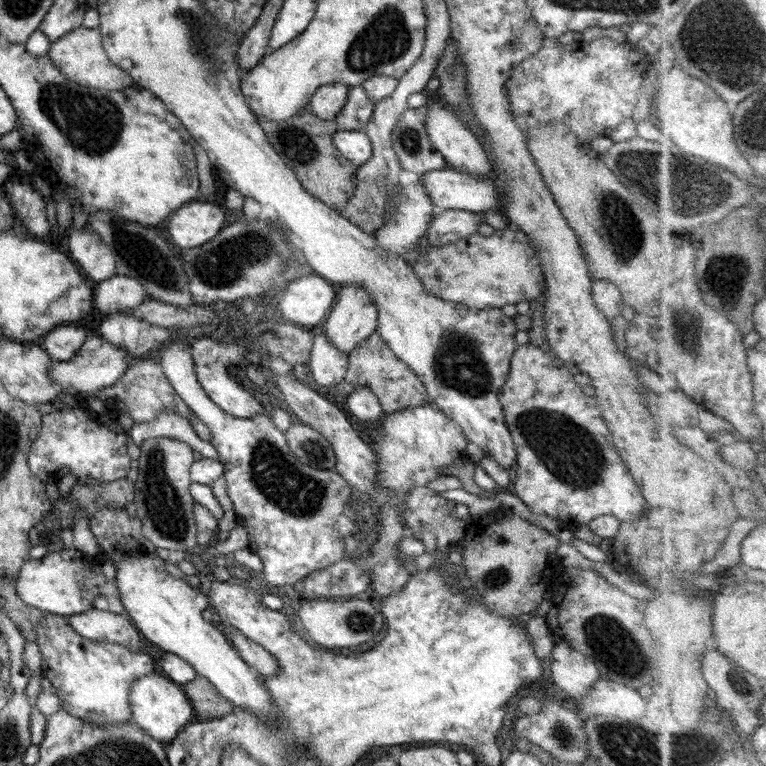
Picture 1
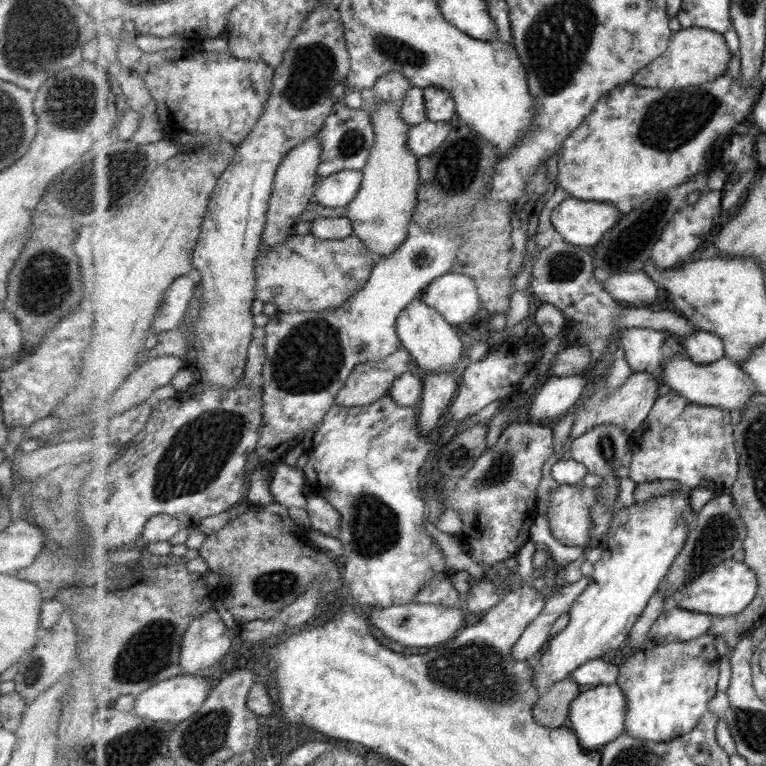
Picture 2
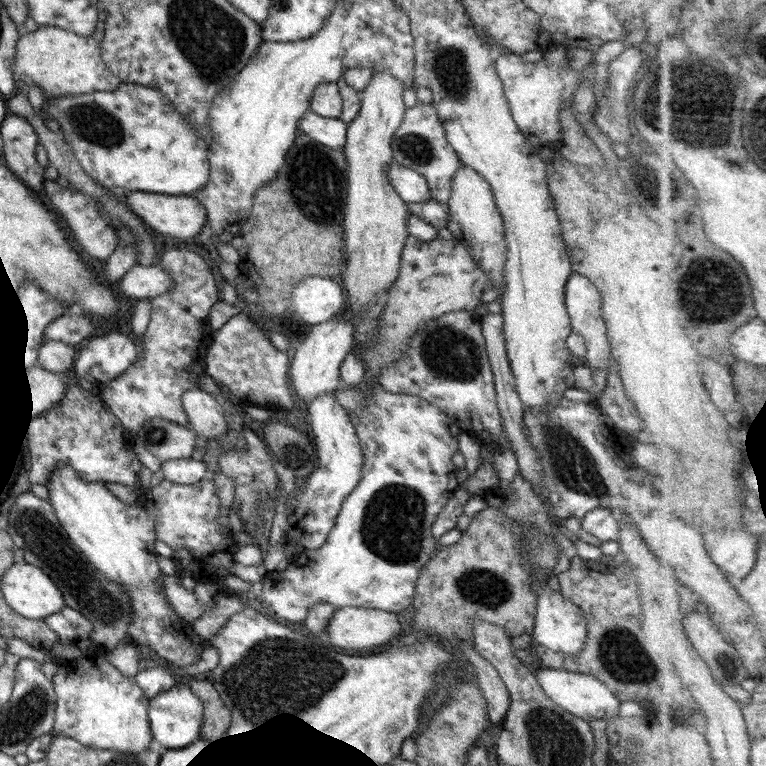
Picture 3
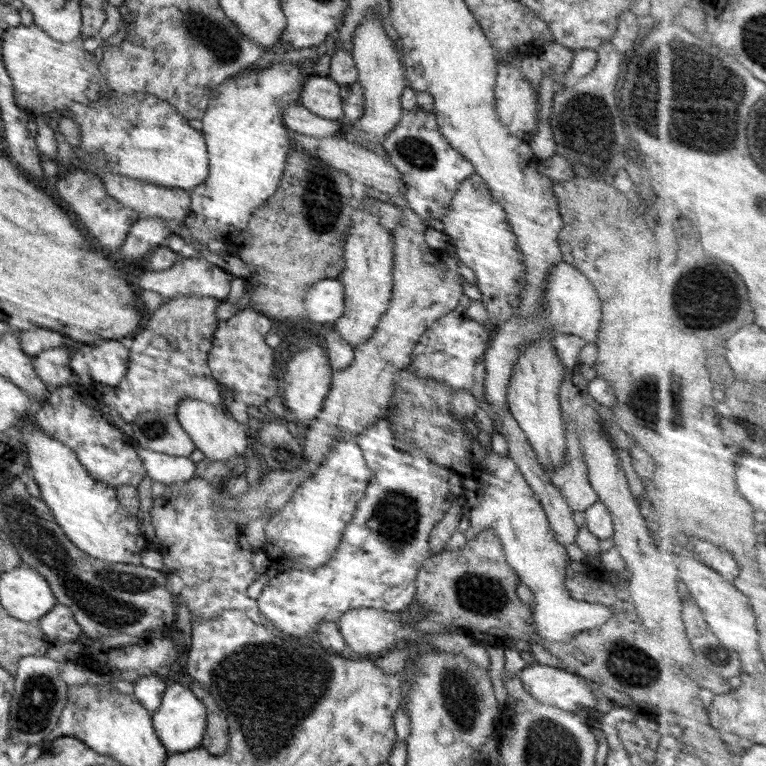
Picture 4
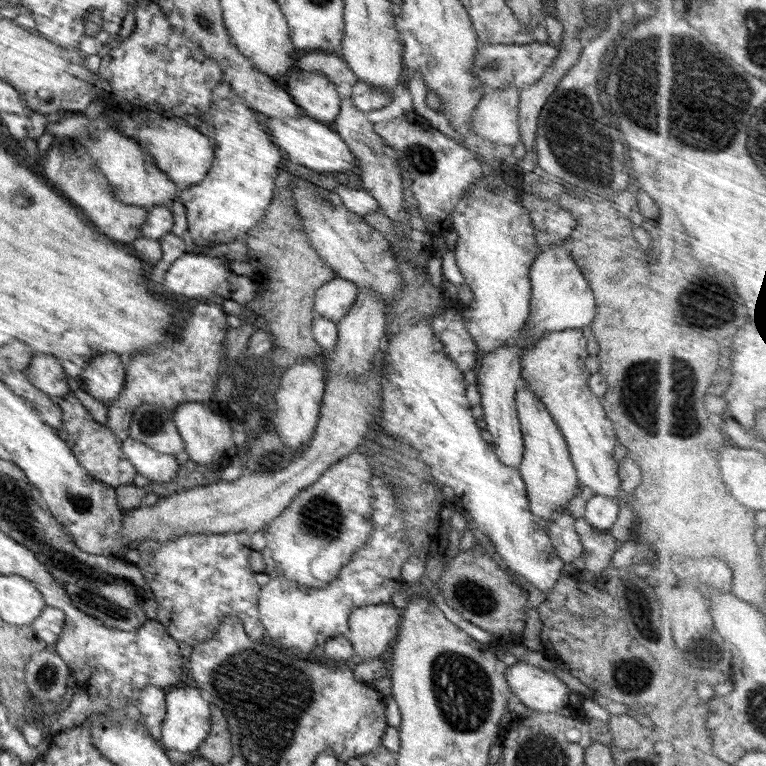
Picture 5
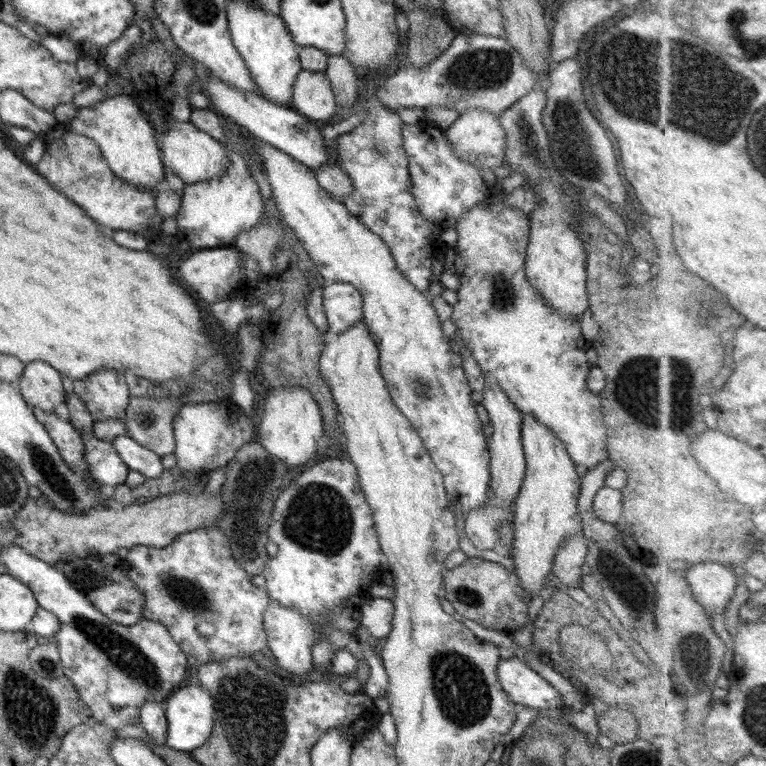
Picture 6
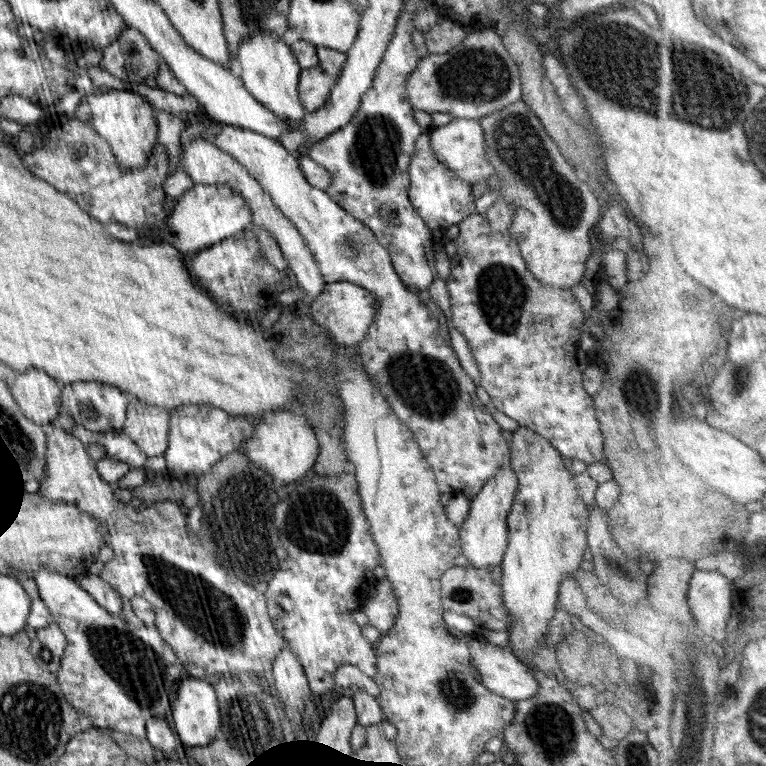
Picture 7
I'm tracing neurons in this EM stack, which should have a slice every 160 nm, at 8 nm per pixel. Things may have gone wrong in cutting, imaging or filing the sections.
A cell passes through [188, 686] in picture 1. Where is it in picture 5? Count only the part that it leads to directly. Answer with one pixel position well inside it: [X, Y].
[217, 748]

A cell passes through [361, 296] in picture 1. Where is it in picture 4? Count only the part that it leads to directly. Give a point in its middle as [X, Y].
[306, 384]

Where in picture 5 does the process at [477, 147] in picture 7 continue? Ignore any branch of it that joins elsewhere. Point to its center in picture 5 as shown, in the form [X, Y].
[495, 119]

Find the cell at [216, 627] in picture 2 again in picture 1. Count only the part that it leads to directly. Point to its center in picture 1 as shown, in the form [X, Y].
[571, 670]

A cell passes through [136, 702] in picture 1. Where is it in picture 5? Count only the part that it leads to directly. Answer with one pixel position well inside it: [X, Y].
[187, 724]

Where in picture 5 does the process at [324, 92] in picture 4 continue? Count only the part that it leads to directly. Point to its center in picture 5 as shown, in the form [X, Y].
[318, 96]

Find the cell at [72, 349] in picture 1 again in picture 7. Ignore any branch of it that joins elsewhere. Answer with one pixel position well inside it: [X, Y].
[39, 397]

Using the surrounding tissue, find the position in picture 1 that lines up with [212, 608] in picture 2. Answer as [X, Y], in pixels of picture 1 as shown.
[553, 608]

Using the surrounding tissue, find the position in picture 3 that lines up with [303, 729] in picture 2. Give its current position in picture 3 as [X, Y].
[462, 729]

